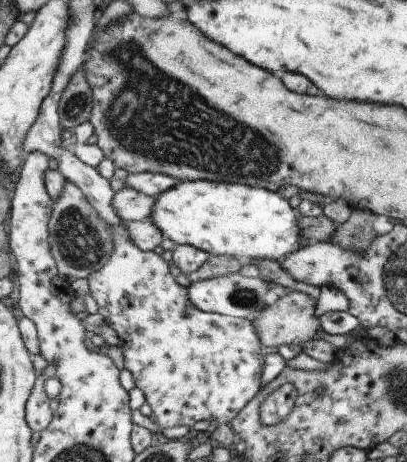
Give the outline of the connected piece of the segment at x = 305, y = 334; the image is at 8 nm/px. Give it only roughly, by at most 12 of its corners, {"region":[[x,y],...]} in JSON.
{"region":[[298,291],[251,322],[268,348],[304,344],[320,332],[315,301]]}

